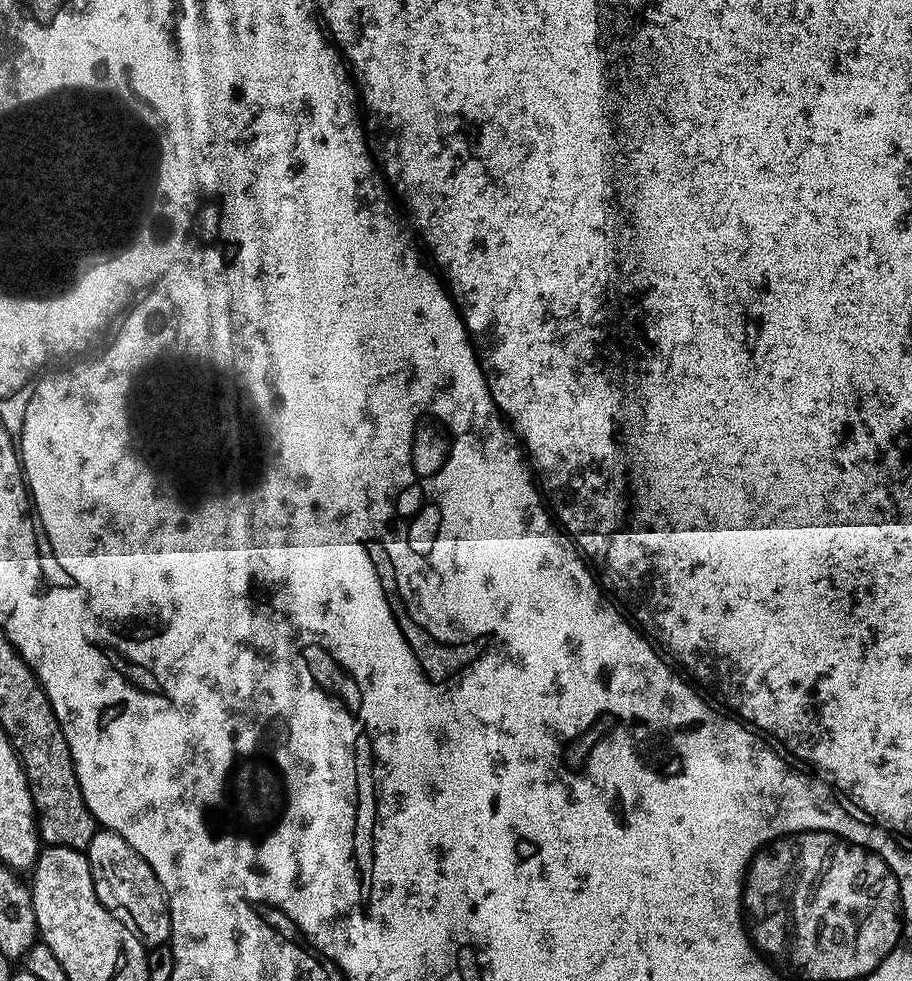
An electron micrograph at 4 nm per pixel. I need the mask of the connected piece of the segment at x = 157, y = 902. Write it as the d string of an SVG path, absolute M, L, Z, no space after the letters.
M97 830L94 838L88 843L86 855L90 862L92 881L97 898L104 903L110 911L115 912L118 919L136 935L145 946L169 943L172 934L172 911L168 905L168 893L160 884L160 879L154 874L154 870L145 860L135 852L117 832Z

